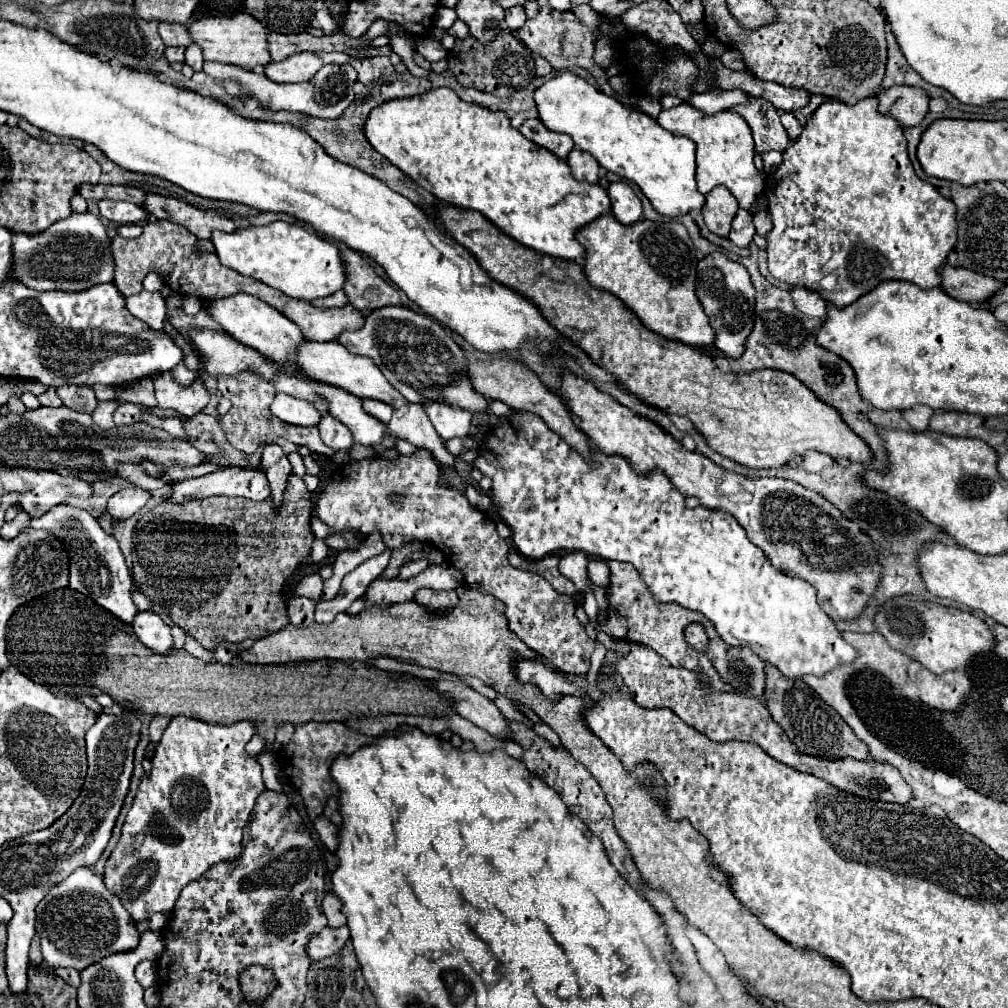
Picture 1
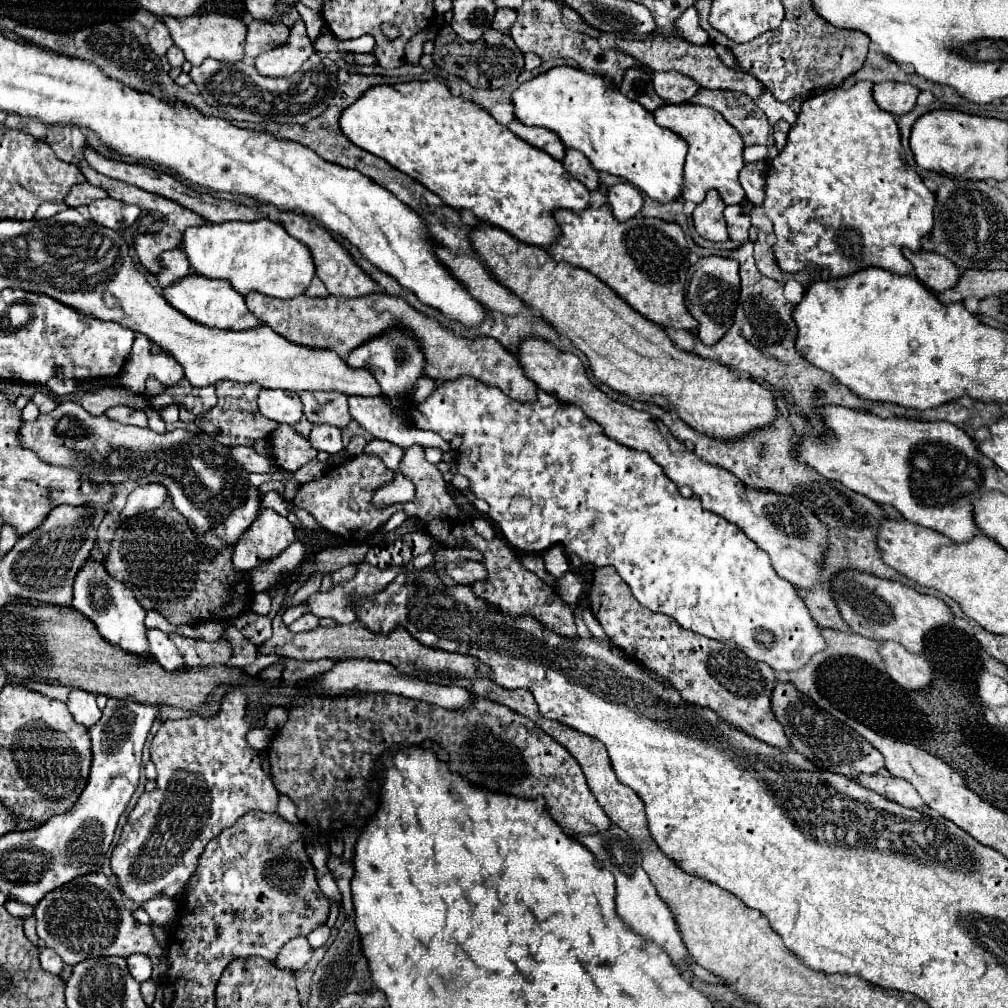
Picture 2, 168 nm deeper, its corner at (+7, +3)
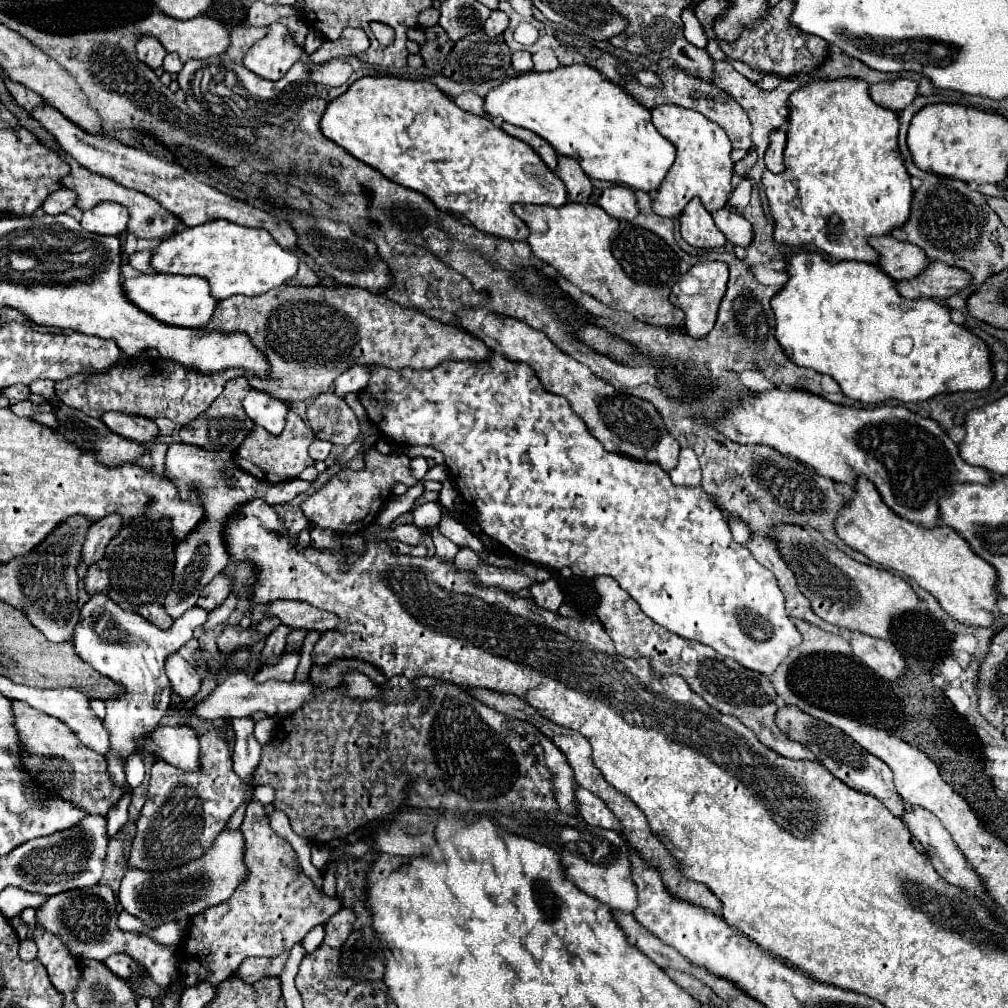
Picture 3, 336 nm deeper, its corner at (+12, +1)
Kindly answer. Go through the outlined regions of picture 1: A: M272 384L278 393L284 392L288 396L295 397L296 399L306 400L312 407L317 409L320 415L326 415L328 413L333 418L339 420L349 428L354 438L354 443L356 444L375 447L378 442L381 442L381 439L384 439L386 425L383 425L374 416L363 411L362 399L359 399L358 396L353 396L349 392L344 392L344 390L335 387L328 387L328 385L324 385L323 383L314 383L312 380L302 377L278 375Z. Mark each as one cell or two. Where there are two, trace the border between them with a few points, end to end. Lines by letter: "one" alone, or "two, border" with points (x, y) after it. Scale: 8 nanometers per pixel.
A: two, border (303, 380), (328, 402), (328, 412)

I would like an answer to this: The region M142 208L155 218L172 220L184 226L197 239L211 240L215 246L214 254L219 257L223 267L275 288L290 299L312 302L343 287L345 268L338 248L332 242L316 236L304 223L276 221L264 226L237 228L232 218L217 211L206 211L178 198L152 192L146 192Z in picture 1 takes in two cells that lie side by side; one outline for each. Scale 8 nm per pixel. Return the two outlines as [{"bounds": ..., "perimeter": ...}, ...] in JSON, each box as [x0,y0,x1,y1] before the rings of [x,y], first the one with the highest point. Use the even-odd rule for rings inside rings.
[{"bounds":[142,192,237,240],"perimeter":[[[146,192],[142,208],[158,219],[168,219],[184,226],[197,239],[210,240],[214,230],[234,232],[237,229],[232,218],[218,214],[217,211],[206,211],[178,198]]]},{"bounds":[210,221,345,302],"perimeter":[[[276,221],[264,226],[237,228],[231,233],[214,230],[210,240],[223,267],[275,288],[290,299],[312,302],[343,287],[345,268],[338,248],[316,236],[304,223]]]}]

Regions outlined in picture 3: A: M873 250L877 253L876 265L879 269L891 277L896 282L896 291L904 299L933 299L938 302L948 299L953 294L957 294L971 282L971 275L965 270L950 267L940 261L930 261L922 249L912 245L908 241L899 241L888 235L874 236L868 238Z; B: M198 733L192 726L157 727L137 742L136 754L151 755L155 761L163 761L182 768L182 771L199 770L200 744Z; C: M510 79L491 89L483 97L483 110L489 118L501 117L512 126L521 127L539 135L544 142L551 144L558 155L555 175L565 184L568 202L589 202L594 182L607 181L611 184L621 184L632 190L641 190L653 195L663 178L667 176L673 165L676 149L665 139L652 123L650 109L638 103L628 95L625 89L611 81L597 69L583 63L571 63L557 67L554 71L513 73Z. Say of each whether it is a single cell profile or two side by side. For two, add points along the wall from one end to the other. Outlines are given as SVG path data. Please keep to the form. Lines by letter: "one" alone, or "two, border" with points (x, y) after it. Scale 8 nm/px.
A: two, border (930, 261), (918, 275), (896, 282)
B: one
C: two, border (558, 156), (563, 155), (573, 158), (580, 168), (594, 181)

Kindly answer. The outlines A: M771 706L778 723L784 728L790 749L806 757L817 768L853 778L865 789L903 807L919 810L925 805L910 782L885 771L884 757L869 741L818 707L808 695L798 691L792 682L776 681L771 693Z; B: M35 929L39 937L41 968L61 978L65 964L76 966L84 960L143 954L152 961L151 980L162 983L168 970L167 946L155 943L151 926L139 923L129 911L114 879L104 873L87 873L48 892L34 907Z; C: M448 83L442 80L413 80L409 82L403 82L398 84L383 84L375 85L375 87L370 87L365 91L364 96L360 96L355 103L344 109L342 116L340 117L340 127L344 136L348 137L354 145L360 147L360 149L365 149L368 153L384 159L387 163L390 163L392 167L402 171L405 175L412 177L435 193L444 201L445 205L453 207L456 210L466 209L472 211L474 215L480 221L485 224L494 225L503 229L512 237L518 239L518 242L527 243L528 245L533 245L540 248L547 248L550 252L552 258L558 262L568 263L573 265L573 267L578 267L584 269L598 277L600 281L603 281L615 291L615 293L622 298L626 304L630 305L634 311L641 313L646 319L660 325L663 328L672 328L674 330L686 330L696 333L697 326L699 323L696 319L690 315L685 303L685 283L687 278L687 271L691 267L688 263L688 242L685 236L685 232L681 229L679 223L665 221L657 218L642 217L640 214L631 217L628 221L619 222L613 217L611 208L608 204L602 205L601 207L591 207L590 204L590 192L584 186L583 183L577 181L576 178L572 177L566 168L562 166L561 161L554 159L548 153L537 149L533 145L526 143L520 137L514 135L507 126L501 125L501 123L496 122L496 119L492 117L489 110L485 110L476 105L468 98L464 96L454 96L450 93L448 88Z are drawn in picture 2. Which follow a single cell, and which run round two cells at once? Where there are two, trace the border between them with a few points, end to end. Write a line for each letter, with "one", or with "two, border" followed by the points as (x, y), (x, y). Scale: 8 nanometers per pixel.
A: two, border (884, 771), (874, 773), (859, 772), (852, 777)
B: two, border (40, 946), (48, 946), (64, 964)
C: two, border (589, 206), (579, 212), (557, 208), (552, 216), (560, 235), (559, 239), (547, 248)

